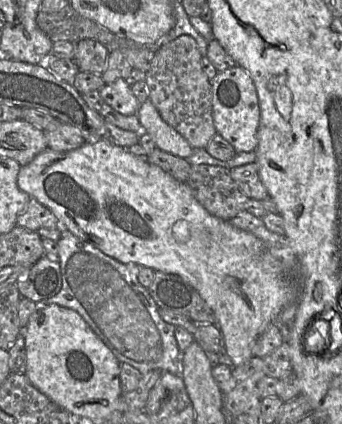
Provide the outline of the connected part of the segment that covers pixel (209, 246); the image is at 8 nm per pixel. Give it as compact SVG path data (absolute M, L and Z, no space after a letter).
M103 139L87 142L81 147L68 152L56 152L49 148L45 149L30 163L21 166L17 177L17 185L31 198L35 198L41 204L49 208L58 219L62 229L68 229L78 238L93 244L104 254L122 263L135 263L139 266L149 267L155 271L178 275L192 285L214 312L216 325L222 333L223 346L233 363L232 367L247 362L253 356L252 347L258 336L269 324L274 322L277 315L286 305L290 302L299 300L301 286L296 282L296 277L299 277L300 280L299 269L295 274L291 275L284 264L271 254L259 238L248 231L235 227L230 221L222 220L210 214L196 200L186 183L175 180L159 167L139 160L129 153L127 149L112 145Z

